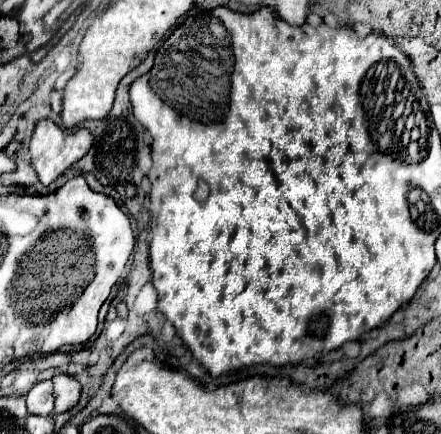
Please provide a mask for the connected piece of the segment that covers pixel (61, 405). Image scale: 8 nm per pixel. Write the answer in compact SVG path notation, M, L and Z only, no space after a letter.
M54 375L52 383L54 383L54 399L56 399L54 411L64 413L70 407L74 407L80 397L80 383L70 375Z

